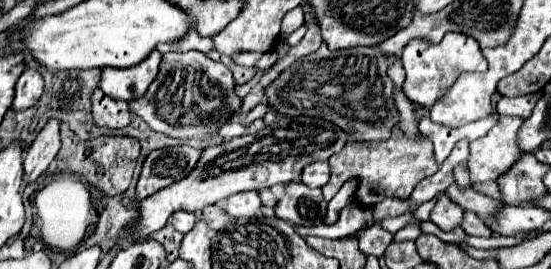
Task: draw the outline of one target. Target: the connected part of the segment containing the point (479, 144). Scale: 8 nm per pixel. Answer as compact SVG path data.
M501 116L497 126L493 126L483 138L471 142L471 154L467 160L471 182L497 180L523 156L523 150L517 144L517 132L519 132L521 124L523 124L523 118L519 118L519 116Z

